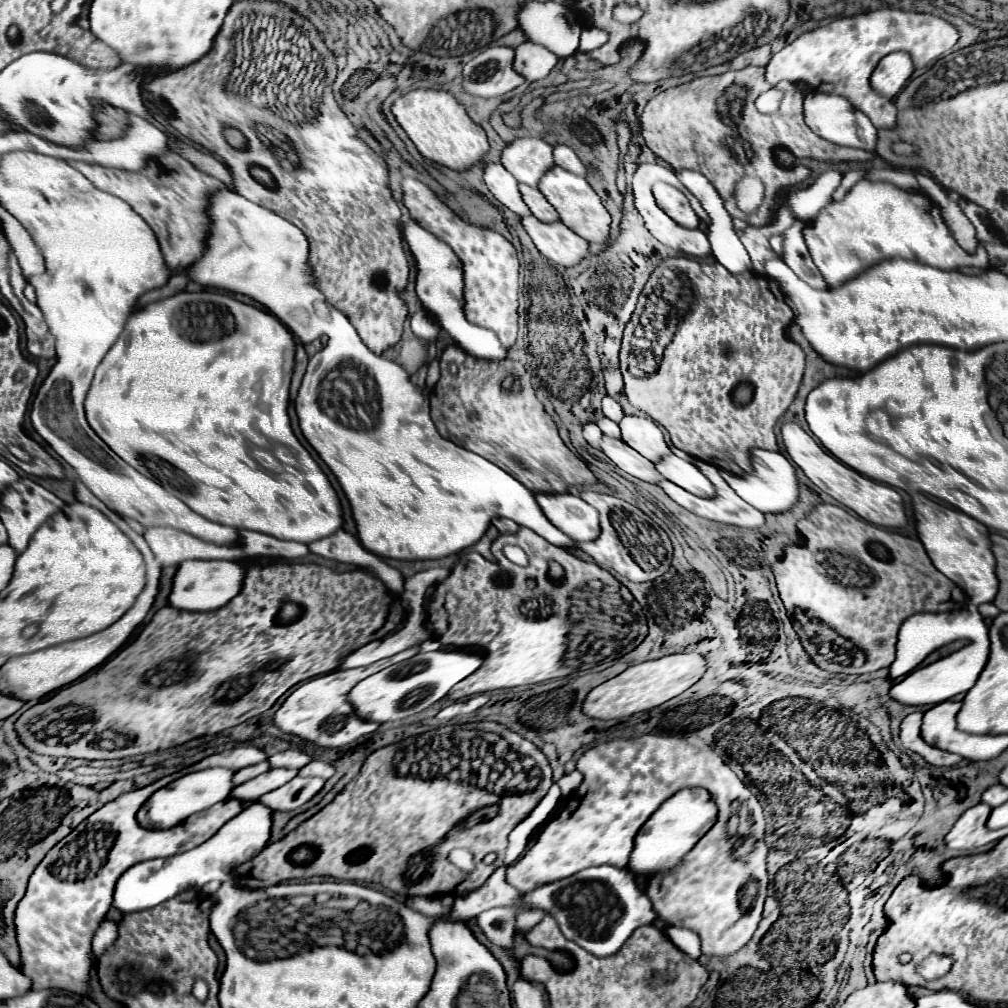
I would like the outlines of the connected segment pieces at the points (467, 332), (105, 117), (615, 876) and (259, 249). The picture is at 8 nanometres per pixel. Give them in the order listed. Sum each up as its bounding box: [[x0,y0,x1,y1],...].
[[403,221,507,359],[95,107,129,139],[523,867,657,957],[191,189,577,561]]

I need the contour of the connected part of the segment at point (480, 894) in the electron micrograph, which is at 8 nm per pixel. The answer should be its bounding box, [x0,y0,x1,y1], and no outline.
[451,867,519,921]

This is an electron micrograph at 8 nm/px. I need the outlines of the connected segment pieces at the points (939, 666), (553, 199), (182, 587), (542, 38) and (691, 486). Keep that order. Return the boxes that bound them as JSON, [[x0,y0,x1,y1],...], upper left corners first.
[[889,643,989,707],[539,167,611,243],[169,561,243,611],[519,3,581,59],[655,453,715,499]]

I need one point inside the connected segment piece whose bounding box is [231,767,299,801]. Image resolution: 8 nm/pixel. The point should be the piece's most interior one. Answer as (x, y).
(251, 791)

